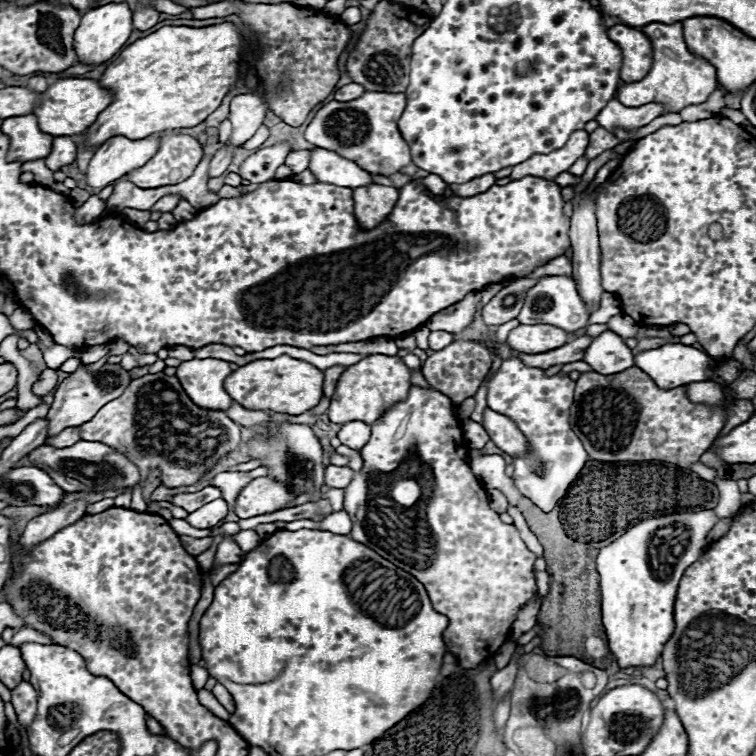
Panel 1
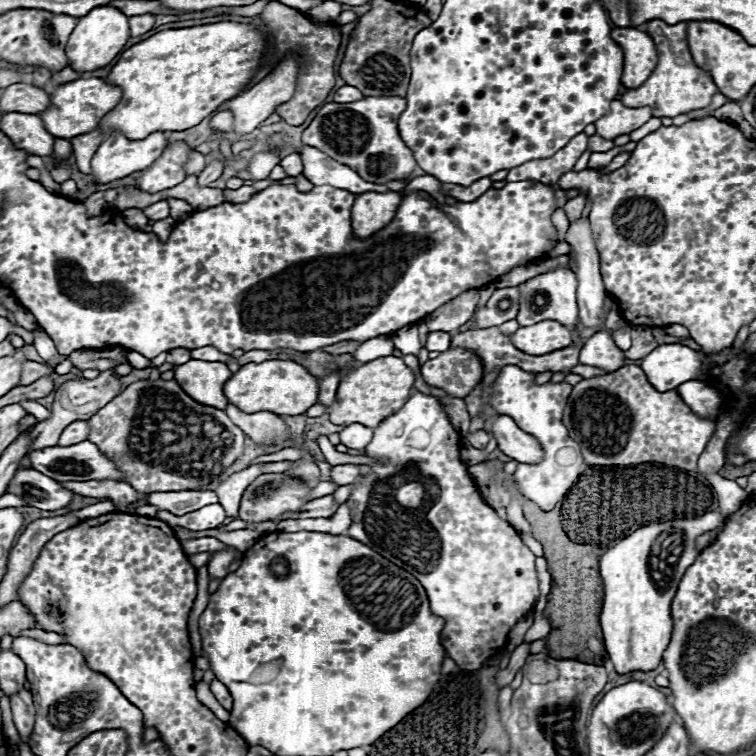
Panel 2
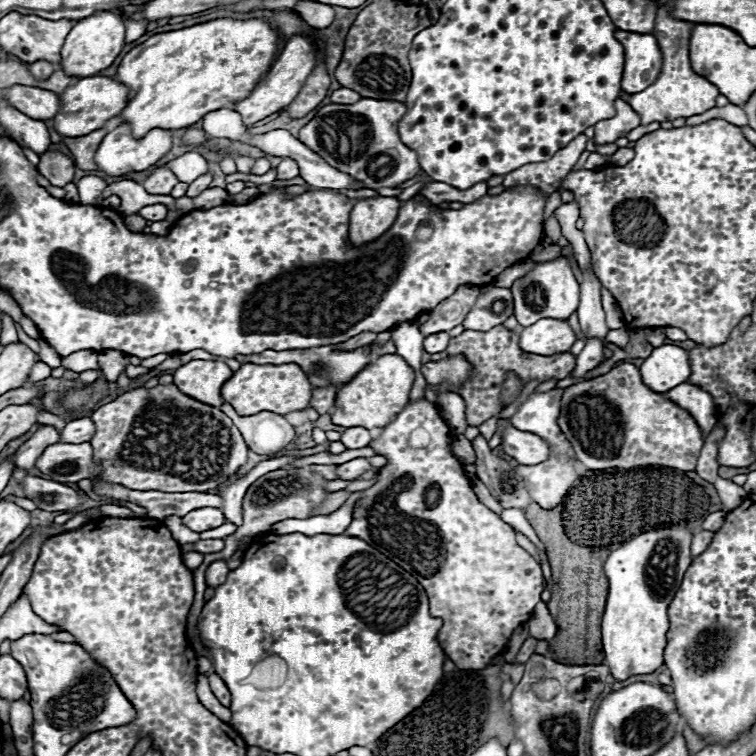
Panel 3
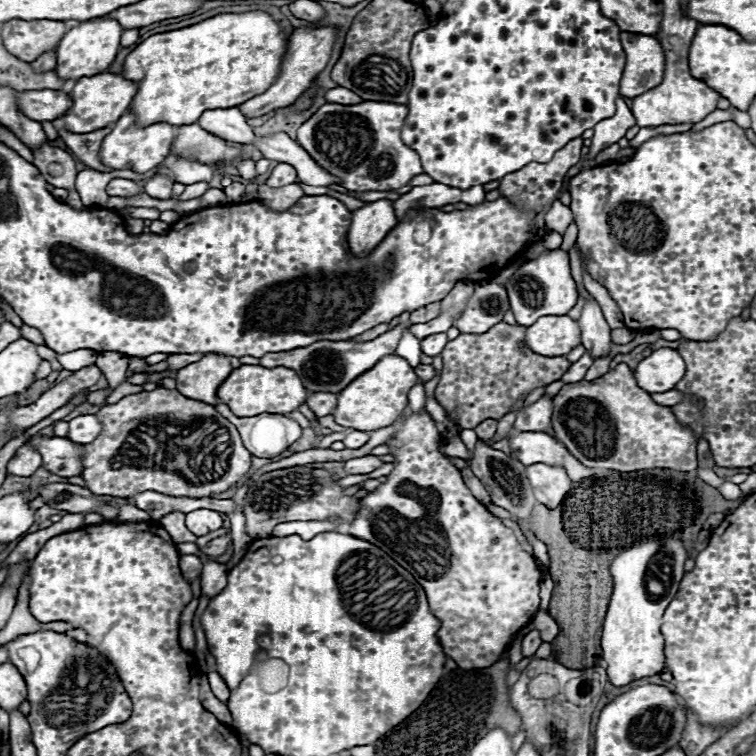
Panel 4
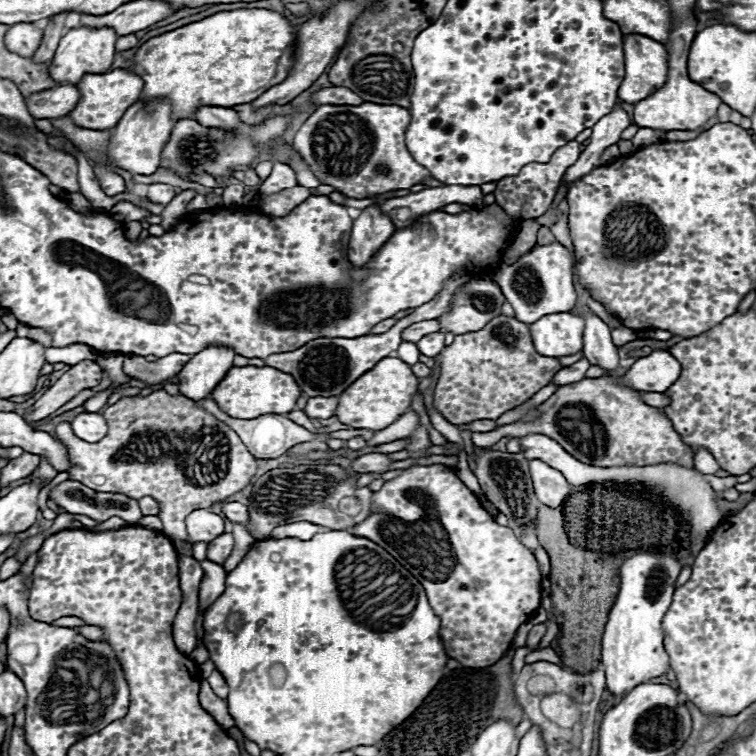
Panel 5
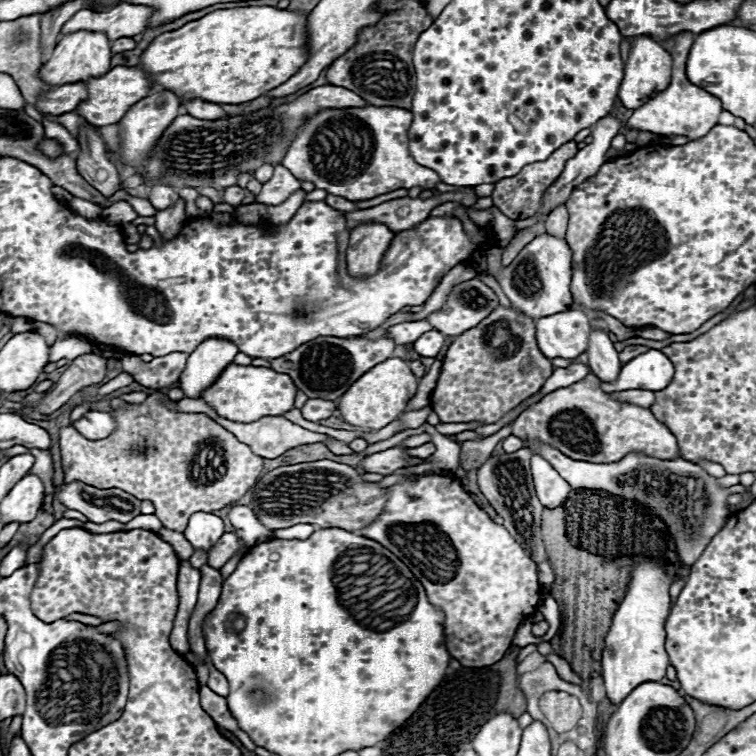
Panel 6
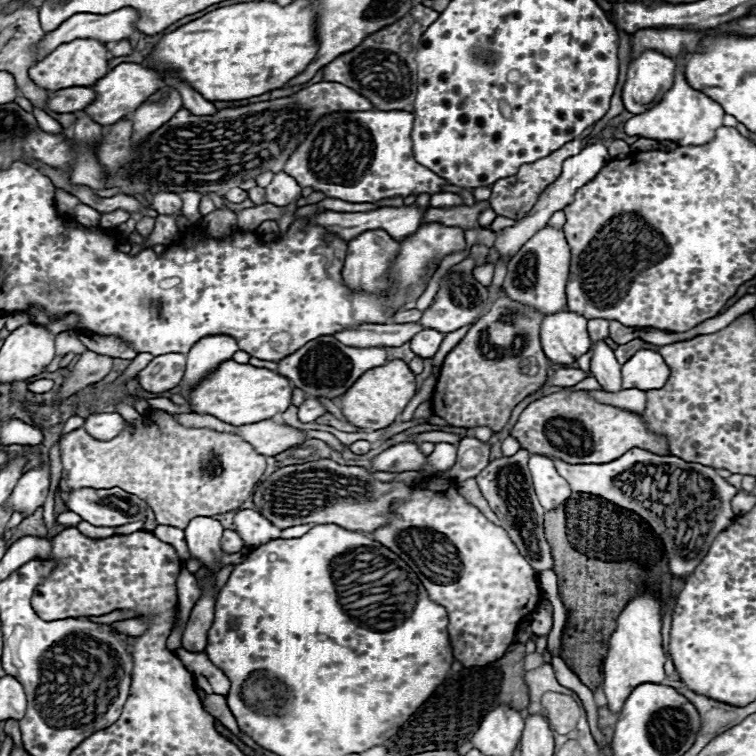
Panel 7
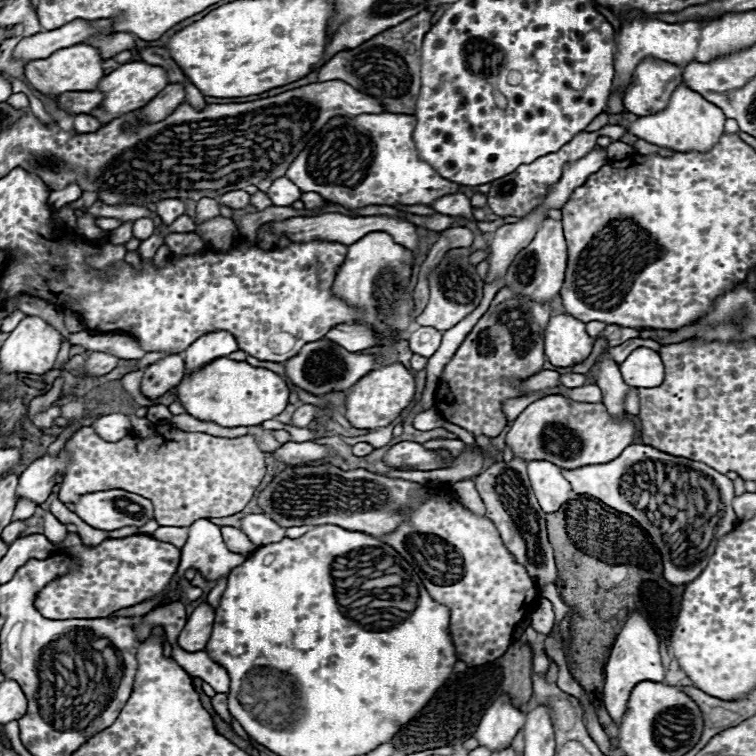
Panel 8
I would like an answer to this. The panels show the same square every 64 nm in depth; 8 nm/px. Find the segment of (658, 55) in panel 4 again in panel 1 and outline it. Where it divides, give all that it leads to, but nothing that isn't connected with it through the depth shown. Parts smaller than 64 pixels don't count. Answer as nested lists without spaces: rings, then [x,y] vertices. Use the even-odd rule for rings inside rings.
[[[622,24],[608,28],[606,34],[622,50],[620,78],[624,82],[638,82],[638,78],[644,78],[646,70],[650,70],[650,62],[652,62],[650,40],[640,30],[622,26]]]

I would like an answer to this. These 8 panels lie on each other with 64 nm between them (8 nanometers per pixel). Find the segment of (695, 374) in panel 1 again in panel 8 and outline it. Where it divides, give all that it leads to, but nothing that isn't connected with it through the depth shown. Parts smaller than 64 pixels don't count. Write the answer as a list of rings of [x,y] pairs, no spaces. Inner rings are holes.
[[[636,348],[622,364],[622,378],[632,388],[656,388],[664,382],[664,364],[660,354],[650,348]]]

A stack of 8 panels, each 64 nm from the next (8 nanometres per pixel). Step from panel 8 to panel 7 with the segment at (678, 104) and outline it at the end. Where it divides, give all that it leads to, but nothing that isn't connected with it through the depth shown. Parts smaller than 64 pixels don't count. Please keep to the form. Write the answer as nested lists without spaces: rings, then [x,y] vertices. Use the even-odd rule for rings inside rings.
[[[680,52],[676,56],[674,84],[664,94],[664,98],[658,104],[652,104],[646,112],[634,114],[624,124],[624,130],[626,130],[628,136],[642,136],[642,138],[652,138],[652,140],[672,140],[672,142],[678,142],[680,146],[688,146],[688,144],[700,146],[700,144],[710,142],[710,138],[714,138],[714,130],[722,126],[724,110],[710,96],[706,96],[700,90],[694,90],[686,82],[686,78],[684,78],[684,58],[686,58],[686,52]]]

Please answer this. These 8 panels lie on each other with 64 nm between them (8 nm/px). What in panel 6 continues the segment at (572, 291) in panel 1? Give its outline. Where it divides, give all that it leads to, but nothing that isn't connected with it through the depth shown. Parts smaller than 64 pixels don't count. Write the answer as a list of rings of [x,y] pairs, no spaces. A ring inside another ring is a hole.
[[[548,234],[536,236],[510,266],[494,272],[494,278],[502,286],[512,306],[532,320],[538,320],[546,314],[558,314],[558,310],[570,310],[572,306],[572,252],[560,238]]]

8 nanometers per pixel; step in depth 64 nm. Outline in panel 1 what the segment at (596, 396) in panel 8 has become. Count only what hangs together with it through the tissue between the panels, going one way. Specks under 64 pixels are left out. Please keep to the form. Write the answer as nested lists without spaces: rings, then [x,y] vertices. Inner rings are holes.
[[[706,380],[706,382],[694,382],[694,384],[688,384],[688,396],[692,402],[700,402],[700,404],[718,404],[724,400],[724,392],[722,392],[722,386],[712,382],[712,380]]]

